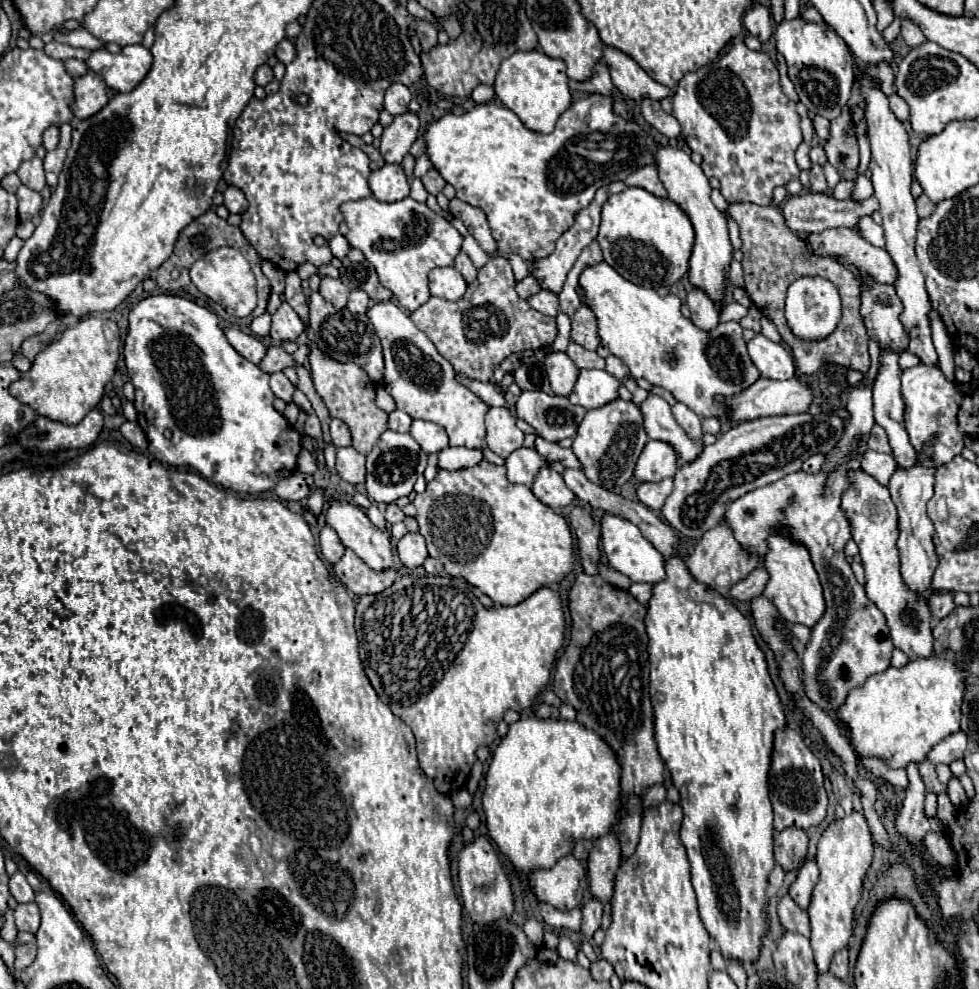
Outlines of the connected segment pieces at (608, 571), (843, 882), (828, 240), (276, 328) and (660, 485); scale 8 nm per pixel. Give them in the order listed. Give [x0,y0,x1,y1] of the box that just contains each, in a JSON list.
[[597,562,631,590],[809,810,873,972],[807,228,897,284],[271,302,305,342],[637,478,673,510]]

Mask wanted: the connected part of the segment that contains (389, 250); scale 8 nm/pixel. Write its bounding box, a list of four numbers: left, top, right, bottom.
[341,196,463,314]

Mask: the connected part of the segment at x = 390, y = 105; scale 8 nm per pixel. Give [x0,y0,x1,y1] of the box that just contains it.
[385,84,411,116]

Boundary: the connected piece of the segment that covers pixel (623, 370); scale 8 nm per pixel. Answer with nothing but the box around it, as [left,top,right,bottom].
[605,354,629,380]

